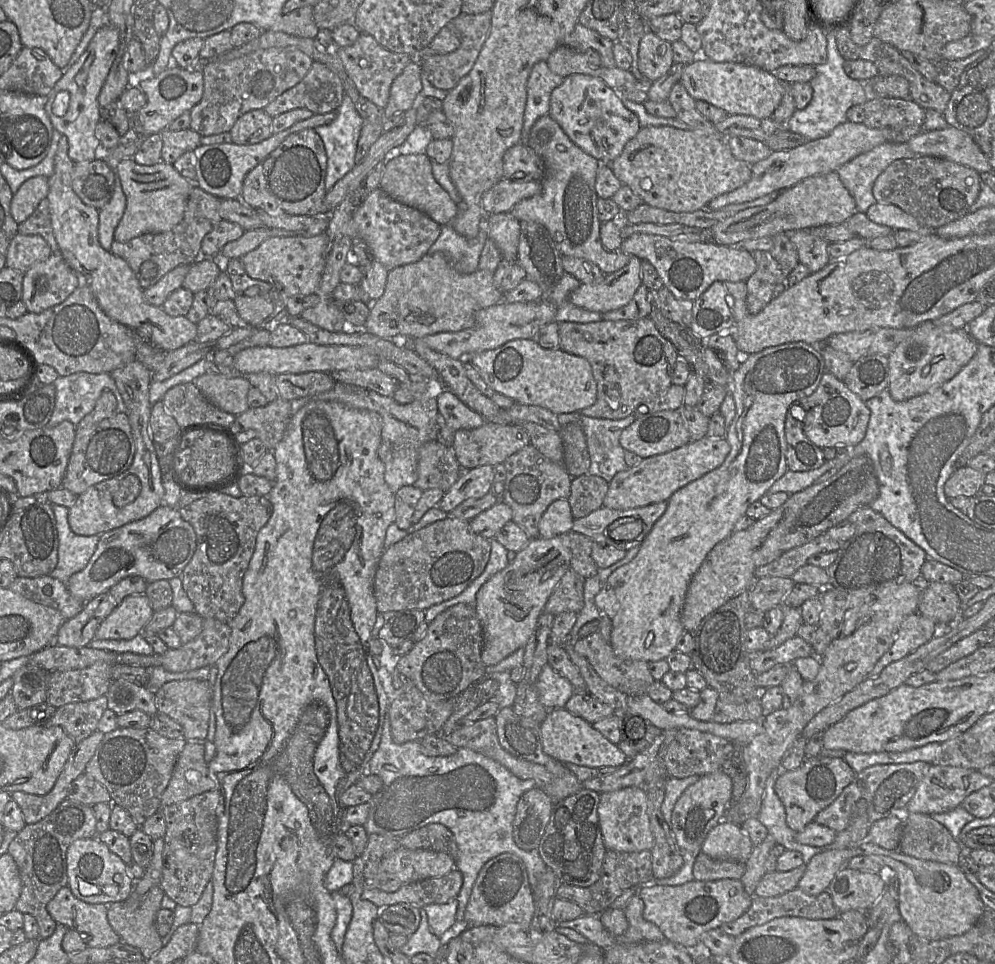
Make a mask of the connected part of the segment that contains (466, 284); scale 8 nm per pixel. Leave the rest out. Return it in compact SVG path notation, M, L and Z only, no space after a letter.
M428 252L419 261L388 272L384 294L371 303L365 328L384 339L458 332L475 326L478 311L504 301L505 295L495 286L492 273L476 270L463 274L442 253Z

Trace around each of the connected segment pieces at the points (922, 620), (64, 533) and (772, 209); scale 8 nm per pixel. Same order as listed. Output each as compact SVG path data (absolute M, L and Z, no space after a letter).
M915 612L901 623L896 639L886 653L876 662L869 677L878 675L891 662L913 653L935 637L936 623Z
M52 504L58 533L58 562L50 574L66 586L74 573L86 567L99 542L99 535L83 536L74 533L68 523L69 508Z
M832 171L806 178L788 188L771 203L739 211L709 230L711 242L718 245L738 246L744 240L775 237L789 230L841 224L856 212L855 199L841 181L838 173Z

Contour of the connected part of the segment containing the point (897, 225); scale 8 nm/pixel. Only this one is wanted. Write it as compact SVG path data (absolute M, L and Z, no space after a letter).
M876 202L865 212L874 223L885 225L896 230L918 231L922 226L912 215L893 204Z

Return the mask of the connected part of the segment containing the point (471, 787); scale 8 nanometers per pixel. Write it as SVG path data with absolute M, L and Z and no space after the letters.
M388 713L379 747L364 776L368 775L379 776L383 783L382 788L371 796L364 824L368 835L403 837L432 823L443 824L454 835L458 847L455 869L462 873L463 884L455 899L458 907L451 937L459 936L468 928L464 920L467 903L480 870L489 860L503 853L519 857L526 868L531 888L547 869L537 850L522 850L513 839L517 803L525 792L536 788L535 782L516 777L495 760L467 748L458 748L451 756L432 757L426 755L419 741L396 744L392 739Z

